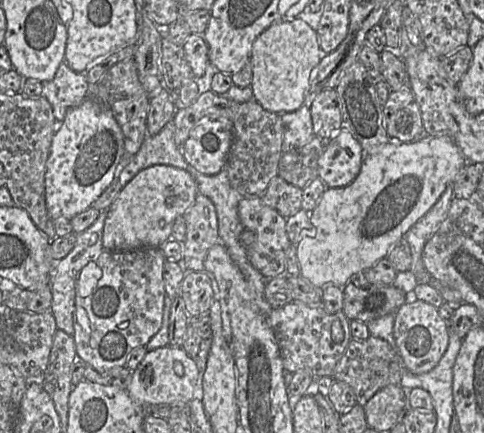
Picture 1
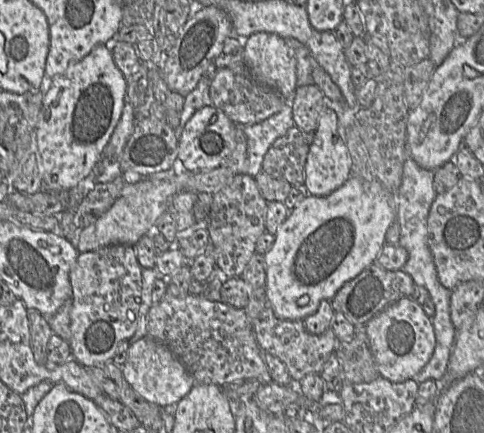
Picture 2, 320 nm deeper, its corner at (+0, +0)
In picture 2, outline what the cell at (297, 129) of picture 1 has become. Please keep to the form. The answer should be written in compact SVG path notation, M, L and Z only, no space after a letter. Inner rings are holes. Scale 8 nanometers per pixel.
M285 101L281 110L267 119L252 125L243 126L248 152L248 167L245 174L255 177L260 173L262 171L263 158L269 147L293 126L295 124L291 103L285 103Z

